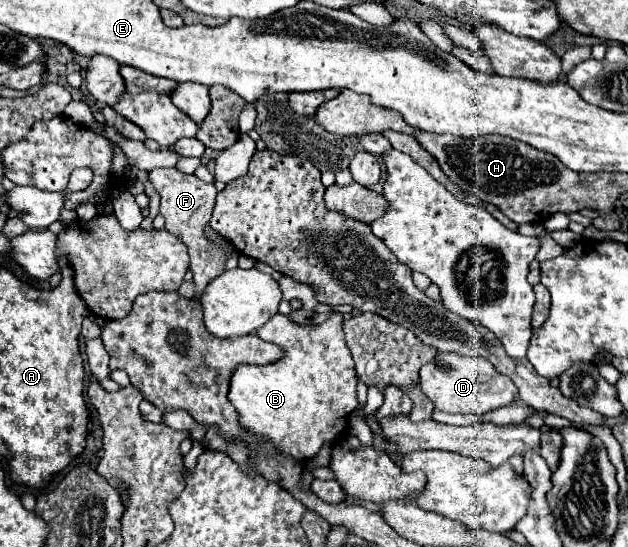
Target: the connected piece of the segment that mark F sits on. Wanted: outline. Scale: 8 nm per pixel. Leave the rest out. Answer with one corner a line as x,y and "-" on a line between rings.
155,168
149,172
149,182
155,186
157,194
161,196
159,214
165,218
165,228
181,238
185,246
189,248
191,256
191,272
193,272
193,284
195,284
195,298
203,294
207,284
225,272
225,262
231,254
235,254
235,248
231,244
217,246
213,240
205,236
205,226
211,220
217,188
215,184
207,184
199,180
195,174
183,174
177,168

